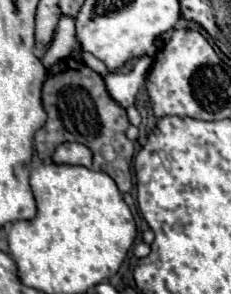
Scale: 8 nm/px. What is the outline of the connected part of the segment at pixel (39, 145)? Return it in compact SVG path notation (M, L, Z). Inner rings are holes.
M68 56L48 68L48 76L42 88L42 102L48 120L34 134L34 148L42 158L42 162L48 162L56 146L64 142L86 144L94 152L94 170L106 172L116 182L120 192L130 192L132 188L130 164L134 156L134 144L126 138L126 128L130 122L126 118L126 110L110 98L104 78L96 74L92 68L88 68L82 60ZM108 148L112 148L114 160L104 156Z

